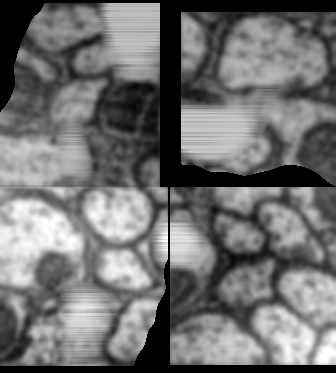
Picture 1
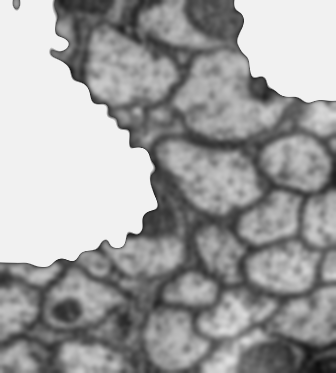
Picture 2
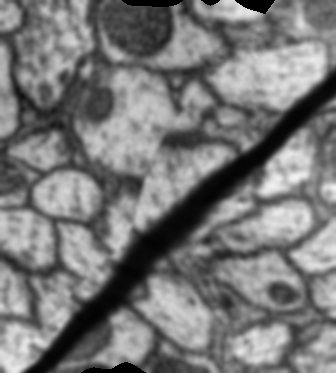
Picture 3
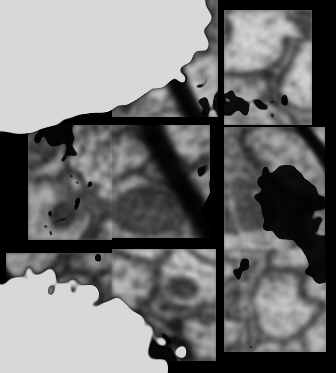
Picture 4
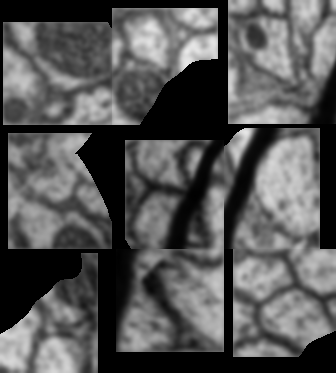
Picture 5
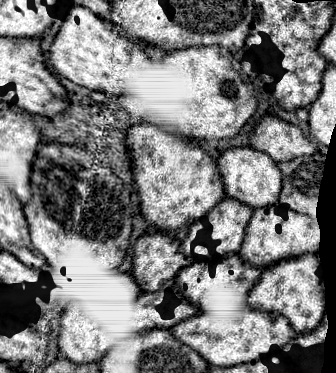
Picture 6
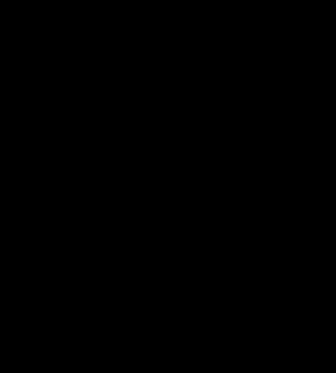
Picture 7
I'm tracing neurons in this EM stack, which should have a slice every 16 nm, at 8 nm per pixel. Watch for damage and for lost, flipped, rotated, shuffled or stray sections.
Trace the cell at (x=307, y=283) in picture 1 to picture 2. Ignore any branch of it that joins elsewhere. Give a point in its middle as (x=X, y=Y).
(x=286, y=269)

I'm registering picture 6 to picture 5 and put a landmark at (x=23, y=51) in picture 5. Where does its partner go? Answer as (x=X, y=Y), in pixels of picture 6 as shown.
(x=184, y=45)

